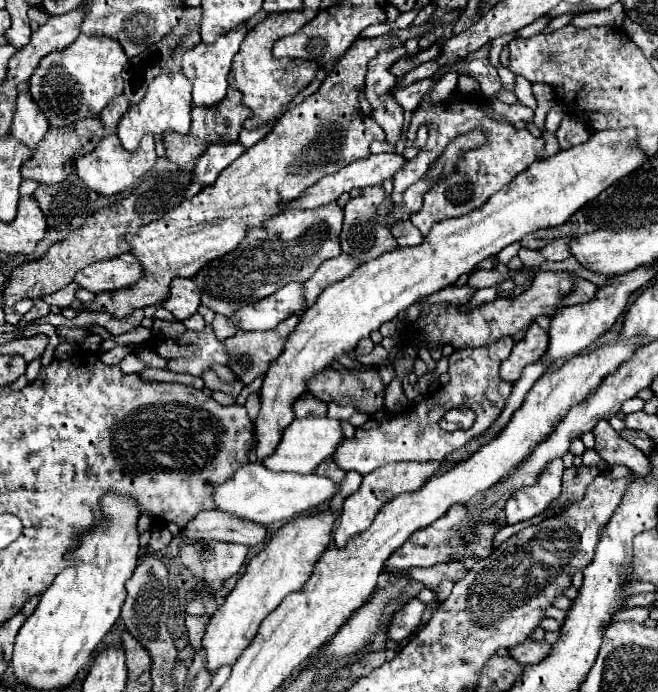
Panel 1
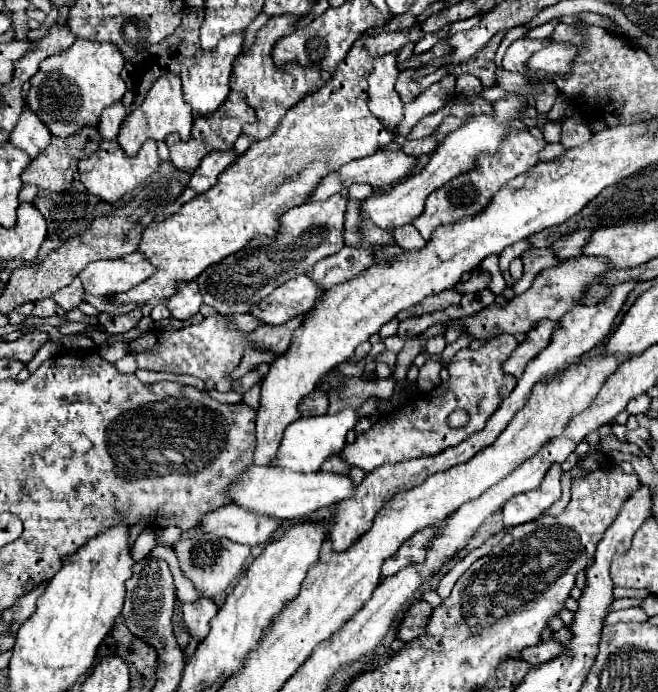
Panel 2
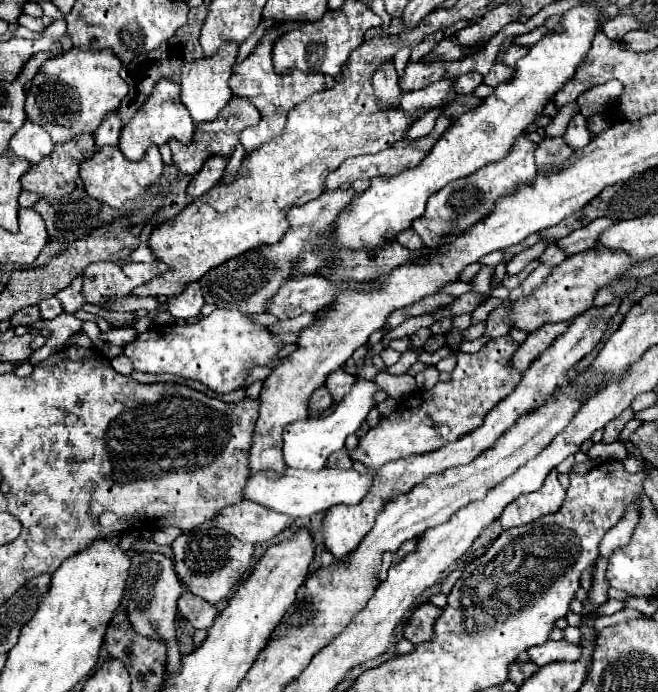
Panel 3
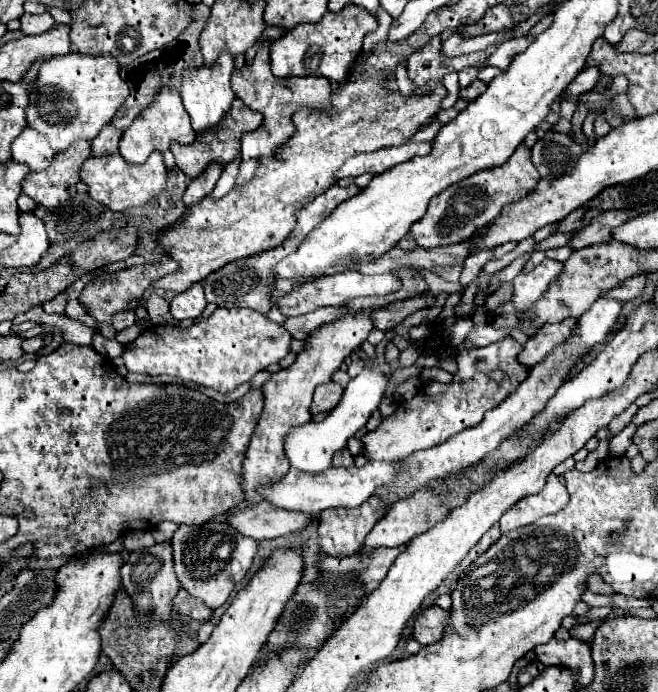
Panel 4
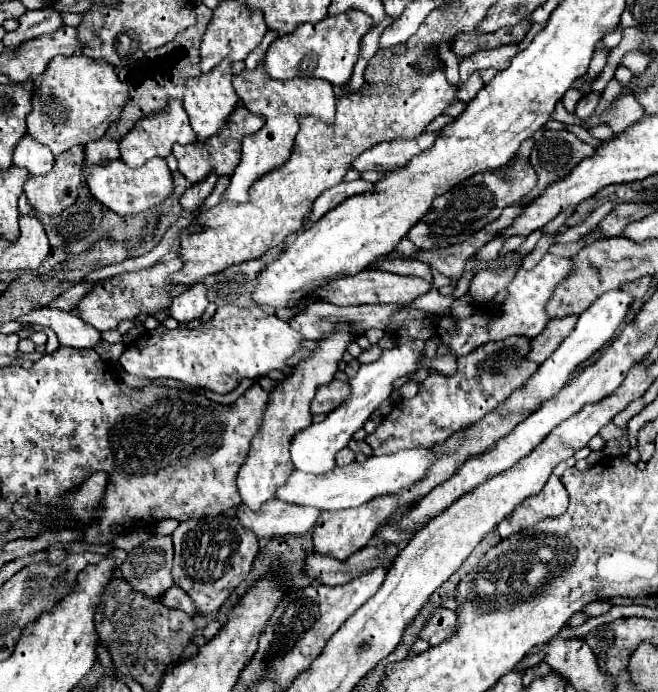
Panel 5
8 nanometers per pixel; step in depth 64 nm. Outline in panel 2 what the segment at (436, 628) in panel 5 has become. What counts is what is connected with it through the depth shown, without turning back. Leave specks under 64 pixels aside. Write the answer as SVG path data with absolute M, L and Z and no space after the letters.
M416 600L404 614L400 628L396 632L396 638L402 642L410 642L412 638L418 638L420 634L424 634L424 626L428 624L430 614L432 614L432 606L428 606L428 602L424 600Z

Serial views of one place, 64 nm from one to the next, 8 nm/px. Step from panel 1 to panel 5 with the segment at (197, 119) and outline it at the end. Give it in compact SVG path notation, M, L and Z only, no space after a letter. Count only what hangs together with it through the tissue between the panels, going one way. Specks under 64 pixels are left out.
M238 104L234 108L234 112L228 116L228 122L222 126L222 130L214 136L210 136L206 142L194 142L194 144L188 144L188 146L180 146L176 144L172 148L172 154L176 156L178 160L178 170L190 180L190 182L200 182L208 176L208 172L218 172L218 176L224 176L224 174L232 174L240 162L240 144L242 144L242 138L248 136L248 134L254 134L258 132L260 128L264 126L264 118L258 116L258 114L252 114L250 110L244 108L244 104Z

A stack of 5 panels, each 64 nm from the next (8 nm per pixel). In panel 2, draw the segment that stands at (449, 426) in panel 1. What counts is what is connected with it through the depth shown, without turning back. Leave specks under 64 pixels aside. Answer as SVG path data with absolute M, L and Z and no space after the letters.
M454 410L448 416L448 426L450 428L460 428L460 426L466 426L466 424L468 424L468 412L464 412L464 410Z

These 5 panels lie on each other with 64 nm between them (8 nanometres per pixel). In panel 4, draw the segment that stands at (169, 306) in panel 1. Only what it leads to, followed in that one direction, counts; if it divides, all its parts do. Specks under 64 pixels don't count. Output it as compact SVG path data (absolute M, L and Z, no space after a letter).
M196 282L192 284L186 292L176 294L170 300L170 312L176 320L186 320L186 318L200 318L202 310L206 308L206 298L204 298L204 290L202 284Z

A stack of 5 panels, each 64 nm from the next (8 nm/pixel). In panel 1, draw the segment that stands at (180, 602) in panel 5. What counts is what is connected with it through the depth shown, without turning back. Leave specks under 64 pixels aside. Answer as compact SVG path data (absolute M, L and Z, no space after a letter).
M186 616L186 628L188 628L188 636L190 636L190 646L192 646L192 652L196 654L198 650L202 650L202 636L204 636L204 630L206 630L206 624L208 624L208 616Z

